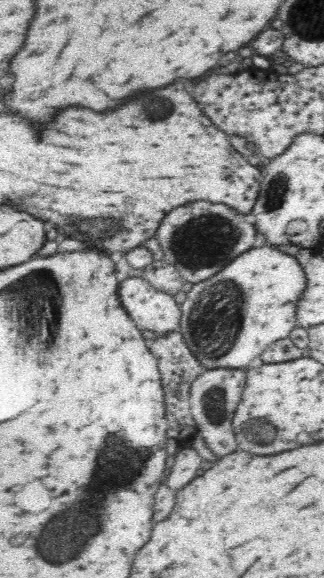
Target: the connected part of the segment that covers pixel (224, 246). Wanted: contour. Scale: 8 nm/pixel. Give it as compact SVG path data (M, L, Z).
M194 201L192 205L172 209L162 219L155 236L163 249L162 259L173 265L184 281L193 284L216 275L241 253L261 242L247 214L220 203L208 207L208 201Z

